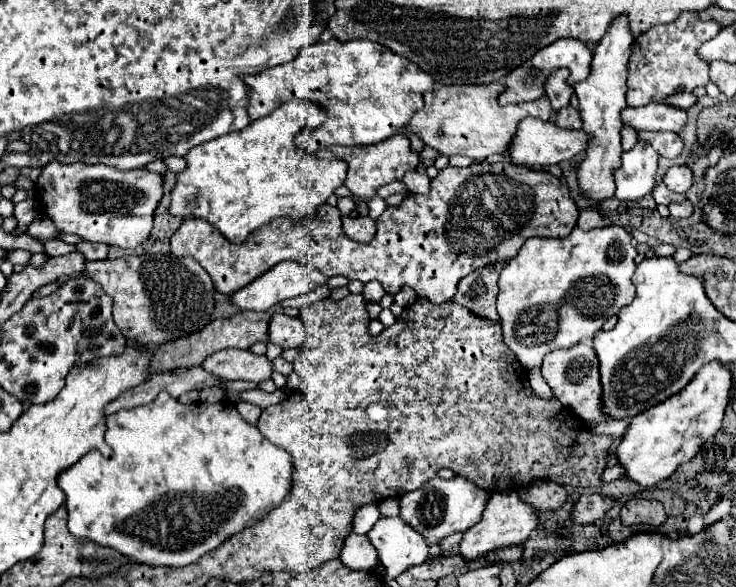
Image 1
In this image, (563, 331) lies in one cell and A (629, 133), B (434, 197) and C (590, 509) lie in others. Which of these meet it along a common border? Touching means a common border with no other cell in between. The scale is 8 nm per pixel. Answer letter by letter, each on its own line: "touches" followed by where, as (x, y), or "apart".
A: apart
B: touches (556, 237)
C: apart

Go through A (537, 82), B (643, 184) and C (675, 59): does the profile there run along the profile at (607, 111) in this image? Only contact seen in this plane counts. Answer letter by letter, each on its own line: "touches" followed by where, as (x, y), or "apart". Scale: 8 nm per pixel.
A: touches (589, 72)
B: touches (617, 170)
C: touches (627, 72)

